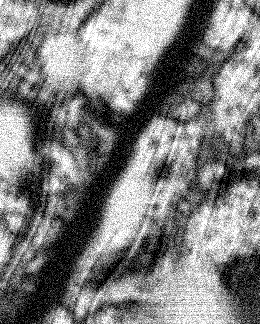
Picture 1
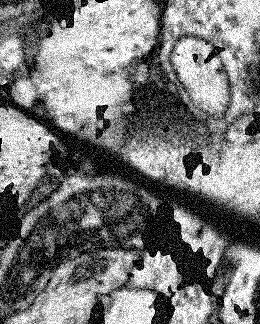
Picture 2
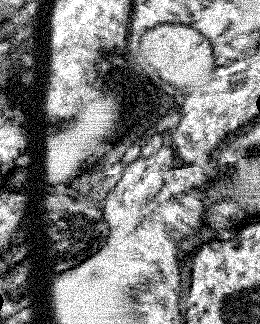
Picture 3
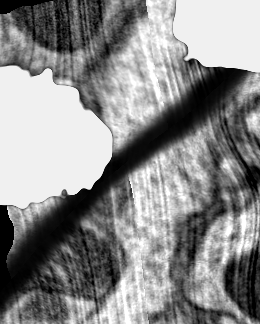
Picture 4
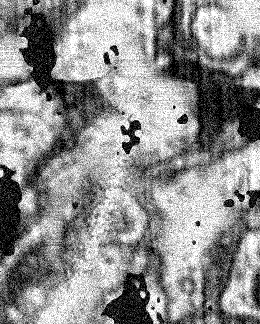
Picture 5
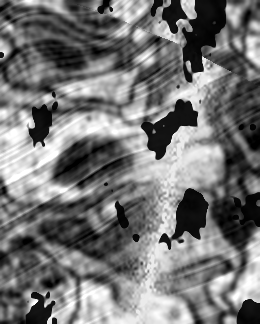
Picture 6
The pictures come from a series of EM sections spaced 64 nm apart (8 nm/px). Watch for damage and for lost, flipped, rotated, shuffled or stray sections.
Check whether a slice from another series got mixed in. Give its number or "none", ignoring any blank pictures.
6

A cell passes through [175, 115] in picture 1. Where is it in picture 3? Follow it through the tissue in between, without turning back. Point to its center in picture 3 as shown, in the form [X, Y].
[154, 144]

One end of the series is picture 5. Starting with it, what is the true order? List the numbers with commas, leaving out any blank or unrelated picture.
5, 2, 4, 3, 1

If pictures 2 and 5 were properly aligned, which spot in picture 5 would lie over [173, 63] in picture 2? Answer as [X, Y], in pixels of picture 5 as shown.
[190, 31]

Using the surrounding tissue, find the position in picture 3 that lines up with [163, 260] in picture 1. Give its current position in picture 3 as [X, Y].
[169, 300]

